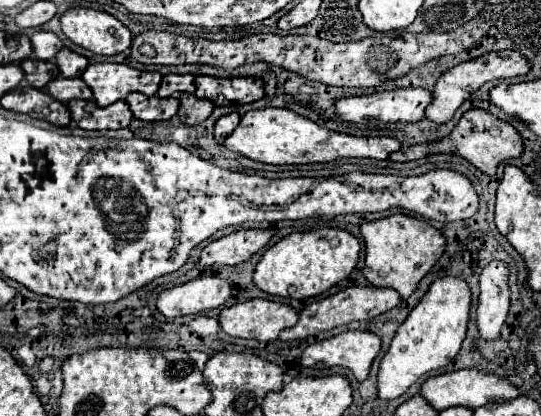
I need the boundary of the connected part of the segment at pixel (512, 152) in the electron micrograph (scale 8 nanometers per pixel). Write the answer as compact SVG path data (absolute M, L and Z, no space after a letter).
M468 109L460 117L458 125L454 127L454 131L448 137L442 137L442 139L432 141L432 143L420 143L420 145L402 147L390 159L392 161L412 161L412 159L426 157L430 153L454 153L454 155L460 155L460 157L468 159L472 165L476 165L486 175L496 175L496 167L498 167L500 161L518 157L522 153L522 139L520 139L518 131L510 123L500 121L498 117L494 117L494 115L490 115L490 113L482 111L482 109Z

